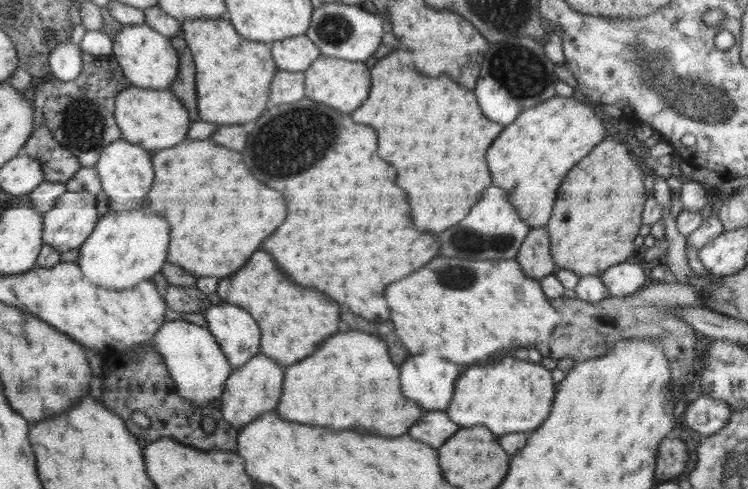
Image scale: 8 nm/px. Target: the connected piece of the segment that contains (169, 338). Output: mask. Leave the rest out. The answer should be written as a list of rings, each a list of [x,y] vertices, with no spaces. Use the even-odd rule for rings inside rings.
[[[185,320],[166,321],[150,338],[148,345],[152,345],[164,357],[166,368],[176,385],[176,394],[194,406],[206,405],[212,398],[219,397],[226,379],[233,372],[208,327]]]

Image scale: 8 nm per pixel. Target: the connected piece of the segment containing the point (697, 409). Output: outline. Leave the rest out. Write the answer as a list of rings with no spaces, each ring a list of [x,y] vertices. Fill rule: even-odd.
[[[697,393],[685,408],[684,427],[708,436],[718,432],[728,422],[731,412],[724,401]]]

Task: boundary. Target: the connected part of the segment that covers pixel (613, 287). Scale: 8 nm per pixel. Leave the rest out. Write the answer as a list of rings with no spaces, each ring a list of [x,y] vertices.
[[[626,261],[608,268],[599,275],[599,279],[604,282],[609,296],[612,297],[634,295],[645,286],[648,280],[644,265]]]

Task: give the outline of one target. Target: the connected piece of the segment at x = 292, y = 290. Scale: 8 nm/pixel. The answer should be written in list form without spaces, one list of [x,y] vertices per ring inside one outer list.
[[[256,252],[240,272],[219,279],[218,296],[222,302],[246,308],[260,328],[260,352],[286,368],[308,354],[316,352],[318,344],[338,332],[340,306],[324,292],[298,286],[286,278],[272,254]]]

